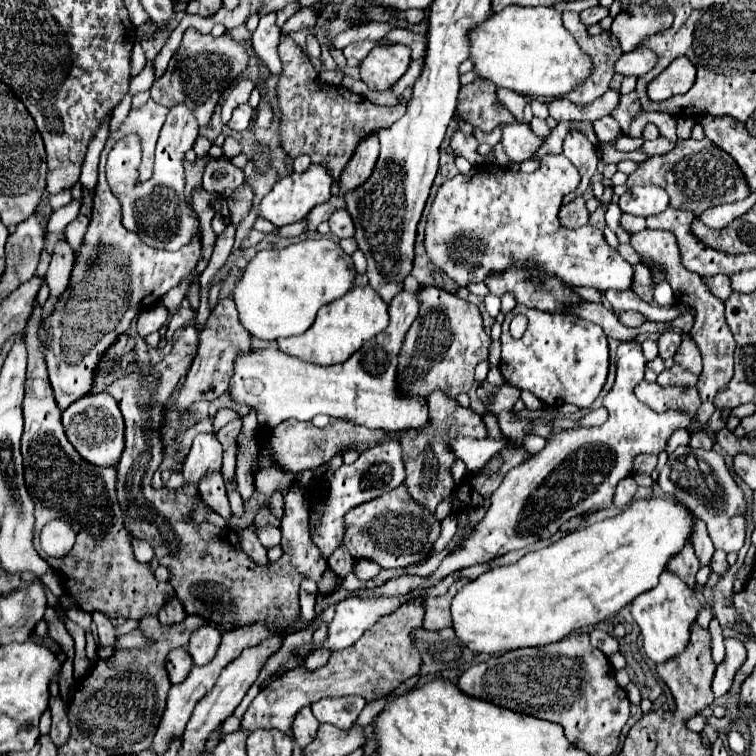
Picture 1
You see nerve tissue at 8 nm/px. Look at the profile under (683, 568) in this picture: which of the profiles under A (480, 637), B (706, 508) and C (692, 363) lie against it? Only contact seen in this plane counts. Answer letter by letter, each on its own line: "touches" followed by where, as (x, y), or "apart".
A: touches (677, 554)
B: apart
C: apart

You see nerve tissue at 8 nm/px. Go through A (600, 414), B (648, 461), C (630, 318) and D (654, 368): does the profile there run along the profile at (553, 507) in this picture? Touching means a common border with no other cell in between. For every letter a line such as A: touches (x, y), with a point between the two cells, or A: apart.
A: touches (596, 425)
B: touches (639, 454)
C: apart
D: touches (645, 370)

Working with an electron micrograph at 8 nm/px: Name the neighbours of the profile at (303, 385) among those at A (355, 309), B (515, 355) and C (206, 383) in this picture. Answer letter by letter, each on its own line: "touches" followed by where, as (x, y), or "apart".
A: touches (348, 357)
B: apart
C: touches (234, 367)

